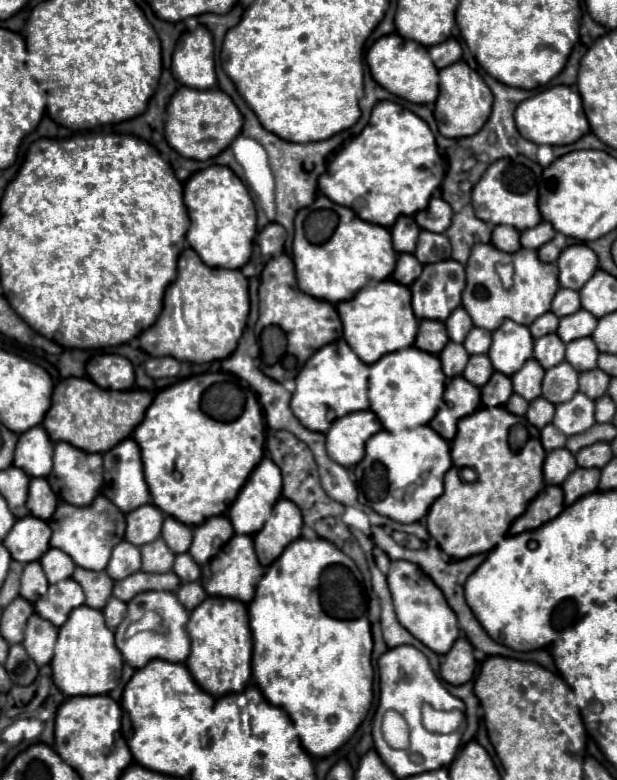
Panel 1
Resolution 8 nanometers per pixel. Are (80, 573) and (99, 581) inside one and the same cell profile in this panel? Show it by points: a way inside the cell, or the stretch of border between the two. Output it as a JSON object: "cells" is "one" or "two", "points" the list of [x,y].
{"cells":"one","points":[[89,585]]}

